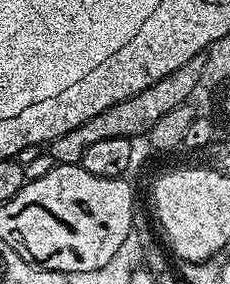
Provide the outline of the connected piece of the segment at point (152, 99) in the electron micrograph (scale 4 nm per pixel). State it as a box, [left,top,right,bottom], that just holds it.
[49,54,205,166]

